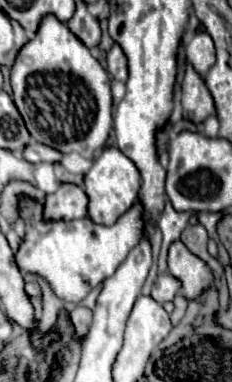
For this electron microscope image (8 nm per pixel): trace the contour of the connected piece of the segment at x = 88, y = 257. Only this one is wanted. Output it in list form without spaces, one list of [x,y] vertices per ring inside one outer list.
[[[136,201],[130,211],[126,211],[114,225],[96,225],[88,217],[76,221],[44,221],[42,205],[34,203],[28,211],[20,211],[26,223],[26,241],[16,253],[18,267],[22,271],[38,273],[48,279],[54,293],[64,299],[78,303],[88,291],[100,285],[106,277],[114,275],[116,267],[126,259],[130,249],[138,245],[142,237],[142,205]]]

